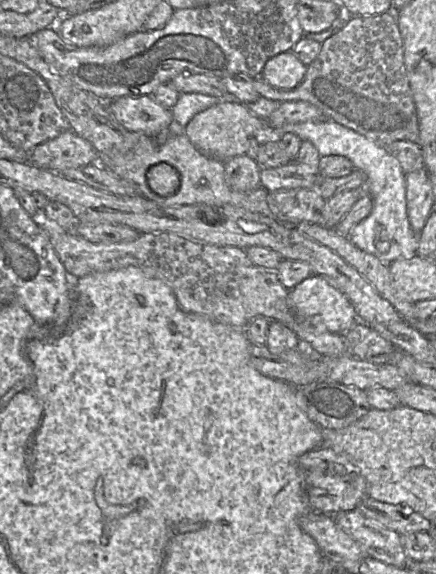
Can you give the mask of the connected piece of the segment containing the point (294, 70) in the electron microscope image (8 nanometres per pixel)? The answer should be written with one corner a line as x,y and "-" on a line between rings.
287,51
270,58
260,76
273,87
292,90
303,81
306,72
307,66

